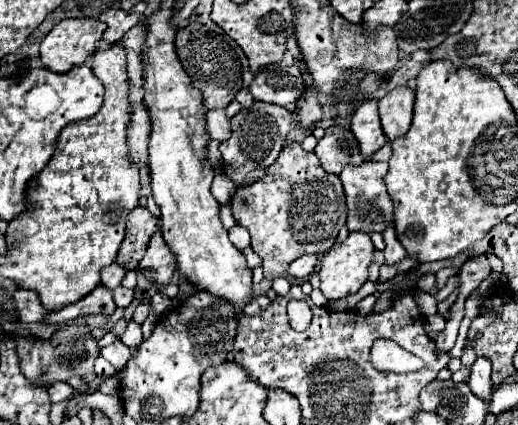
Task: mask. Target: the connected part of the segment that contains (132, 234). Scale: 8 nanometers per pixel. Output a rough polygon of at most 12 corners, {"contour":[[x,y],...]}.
{"contour":[[133,209],[115,261],[137,269],[161,221]]}

